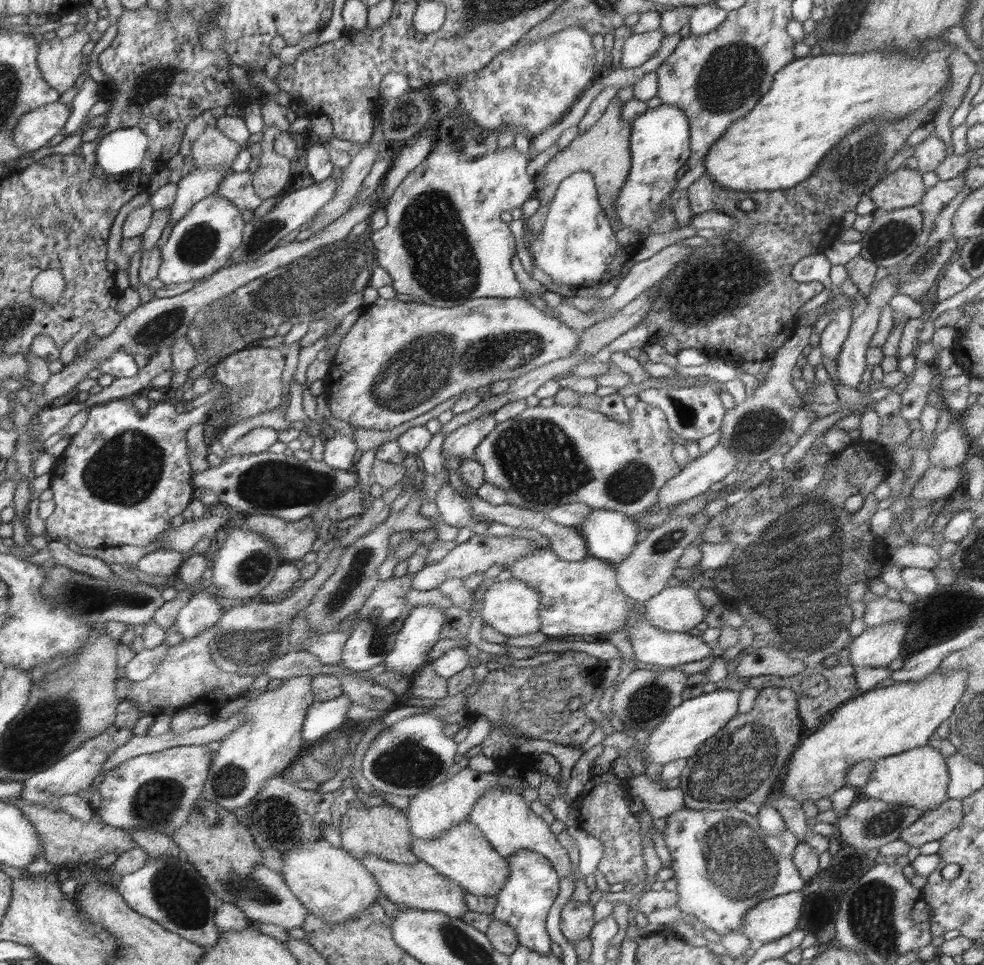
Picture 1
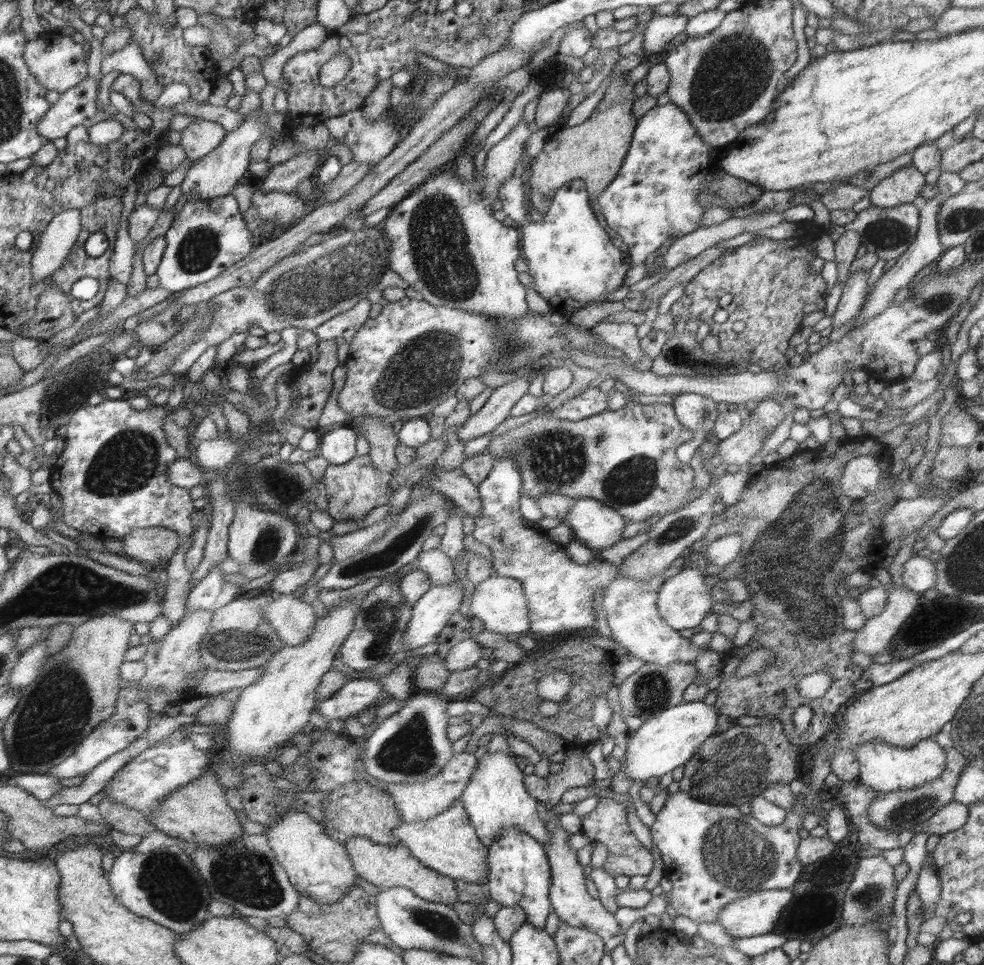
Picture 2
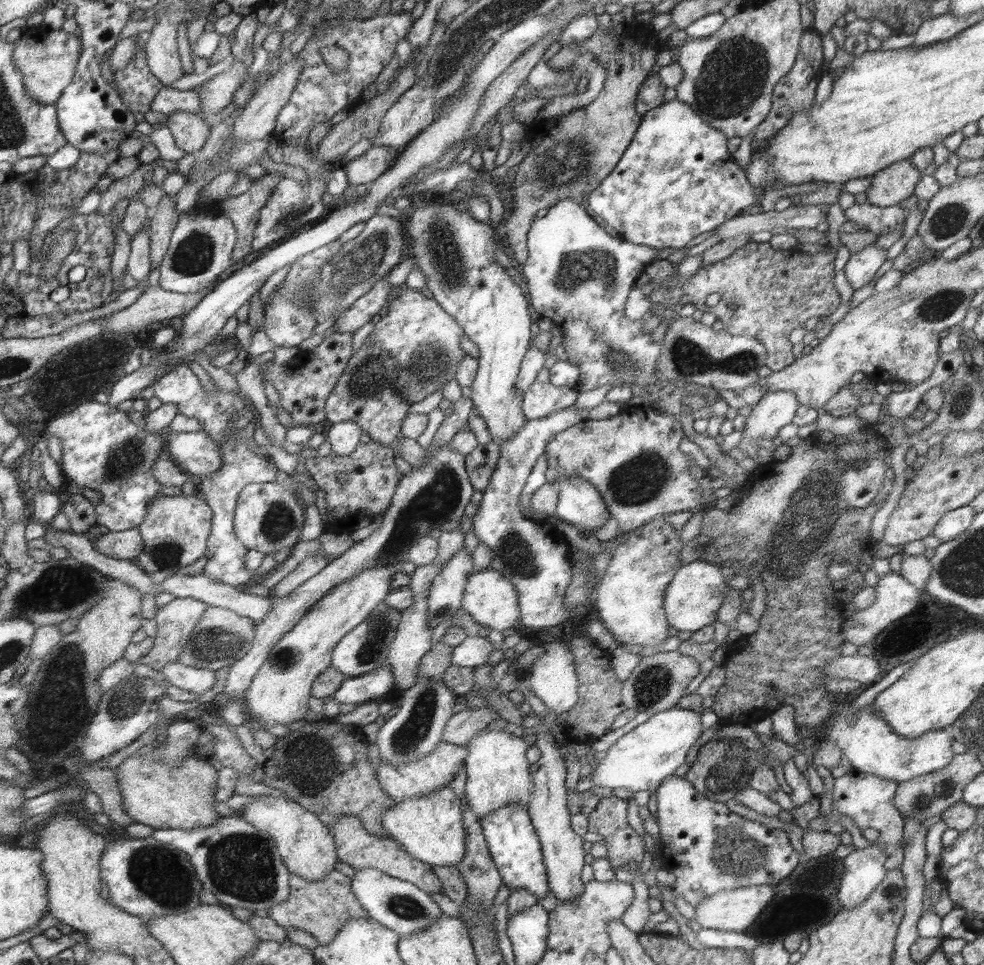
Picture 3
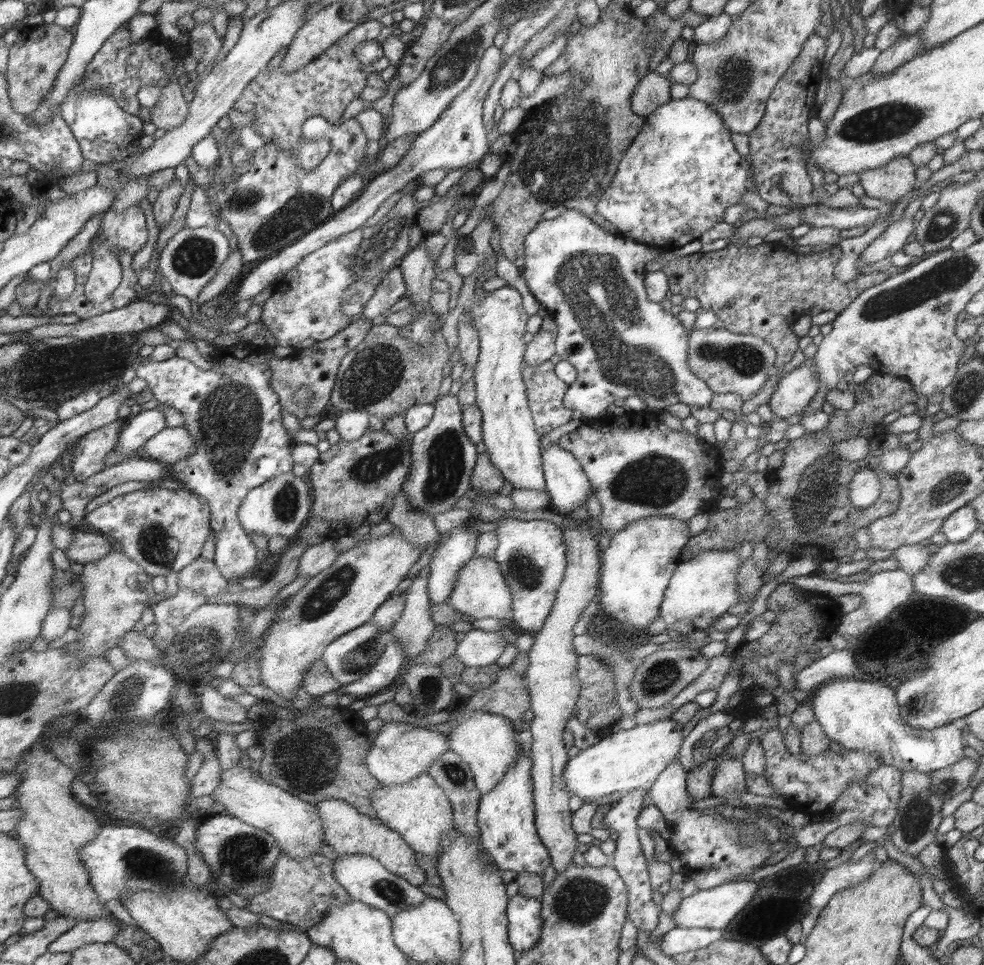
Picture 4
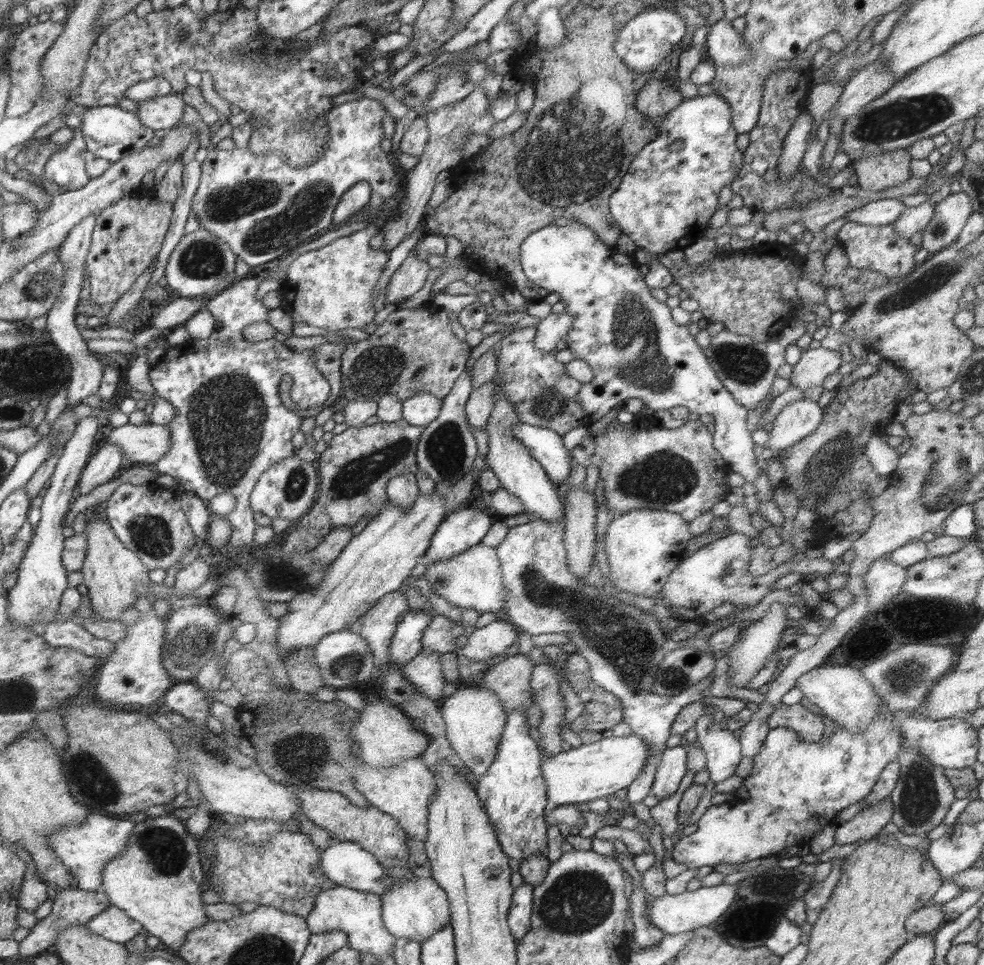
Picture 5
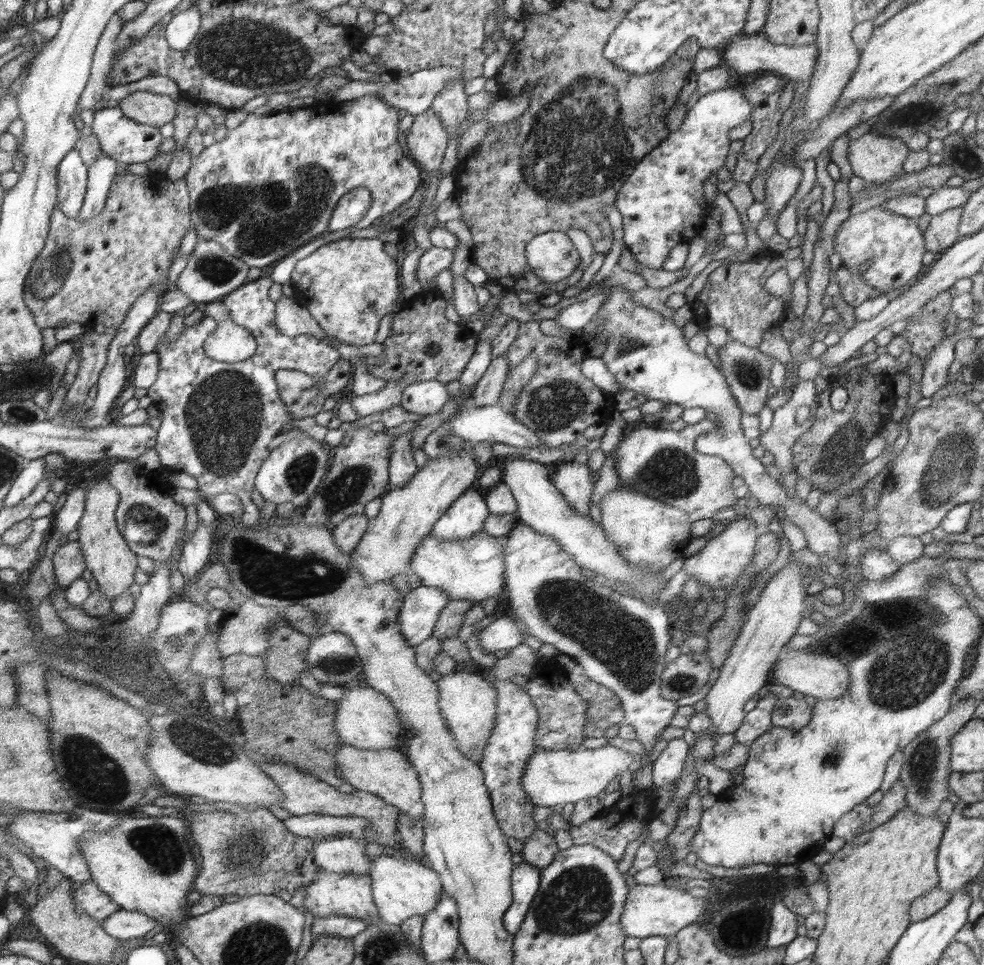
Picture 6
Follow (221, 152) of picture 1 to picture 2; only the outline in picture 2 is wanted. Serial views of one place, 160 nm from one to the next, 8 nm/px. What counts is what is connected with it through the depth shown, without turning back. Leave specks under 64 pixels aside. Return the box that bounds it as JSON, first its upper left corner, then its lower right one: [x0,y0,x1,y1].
[180,119,227,161]

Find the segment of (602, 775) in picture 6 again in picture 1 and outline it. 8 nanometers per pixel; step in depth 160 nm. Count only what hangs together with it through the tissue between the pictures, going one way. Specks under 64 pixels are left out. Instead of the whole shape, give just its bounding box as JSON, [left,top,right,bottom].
[645,689,741,766]

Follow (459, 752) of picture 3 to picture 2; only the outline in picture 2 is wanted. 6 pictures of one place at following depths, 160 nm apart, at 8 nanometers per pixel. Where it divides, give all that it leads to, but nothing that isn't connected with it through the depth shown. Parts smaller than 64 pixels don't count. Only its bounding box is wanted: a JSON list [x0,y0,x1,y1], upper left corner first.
[387,753,478,822]

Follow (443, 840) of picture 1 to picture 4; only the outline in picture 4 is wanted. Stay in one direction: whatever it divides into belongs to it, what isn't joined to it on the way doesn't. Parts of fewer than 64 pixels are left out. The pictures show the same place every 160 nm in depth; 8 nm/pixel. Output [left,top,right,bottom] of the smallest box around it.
[372,772,455,856]

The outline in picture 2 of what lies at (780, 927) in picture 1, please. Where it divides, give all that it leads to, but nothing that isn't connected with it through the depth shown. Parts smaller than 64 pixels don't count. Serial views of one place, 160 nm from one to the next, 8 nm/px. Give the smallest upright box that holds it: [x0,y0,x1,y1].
[716,889,792,939]

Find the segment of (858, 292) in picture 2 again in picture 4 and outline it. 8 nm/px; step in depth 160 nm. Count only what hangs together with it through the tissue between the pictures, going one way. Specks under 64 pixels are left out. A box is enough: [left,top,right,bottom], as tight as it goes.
[861,217,916,264]

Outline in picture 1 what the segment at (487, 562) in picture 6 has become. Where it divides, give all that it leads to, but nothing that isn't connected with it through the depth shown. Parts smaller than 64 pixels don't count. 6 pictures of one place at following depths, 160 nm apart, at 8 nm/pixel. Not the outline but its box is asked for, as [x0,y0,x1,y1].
[477,578,541,637]

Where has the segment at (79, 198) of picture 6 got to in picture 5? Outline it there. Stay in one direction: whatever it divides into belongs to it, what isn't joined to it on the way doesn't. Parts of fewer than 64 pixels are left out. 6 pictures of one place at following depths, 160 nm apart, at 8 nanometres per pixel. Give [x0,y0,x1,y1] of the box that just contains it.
[43,133,91,192]

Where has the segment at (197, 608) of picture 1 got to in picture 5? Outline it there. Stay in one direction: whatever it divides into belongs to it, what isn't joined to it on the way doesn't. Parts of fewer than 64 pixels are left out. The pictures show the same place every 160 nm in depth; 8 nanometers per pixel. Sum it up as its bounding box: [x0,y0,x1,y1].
[148,278,331,548]

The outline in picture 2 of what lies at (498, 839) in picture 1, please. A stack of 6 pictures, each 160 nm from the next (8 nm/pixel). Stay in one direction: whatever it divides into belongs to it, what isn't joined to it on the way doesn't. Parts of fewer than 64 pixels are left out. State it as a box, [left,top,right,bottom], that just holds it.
[460,751,551,847]

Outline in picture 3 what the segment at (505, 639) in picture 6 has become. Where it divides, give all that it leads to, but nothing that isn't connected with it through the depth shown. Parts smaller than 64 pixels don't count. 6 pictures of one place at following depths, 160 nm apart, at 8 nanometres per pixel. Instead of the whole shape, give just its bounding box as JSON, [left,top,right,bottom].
[452,634,495,669]

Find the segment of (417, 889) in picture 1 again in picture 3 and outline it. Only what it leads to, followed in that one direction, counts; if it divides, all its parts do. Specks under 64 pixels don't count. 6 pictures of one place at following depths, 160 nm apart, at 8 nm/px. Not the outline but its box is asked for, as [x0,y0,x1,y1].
[332,814,442,893]

